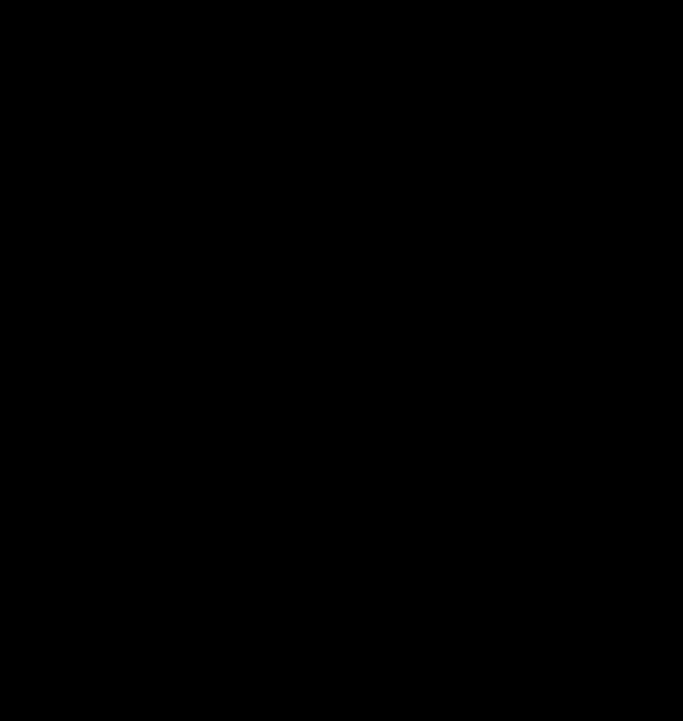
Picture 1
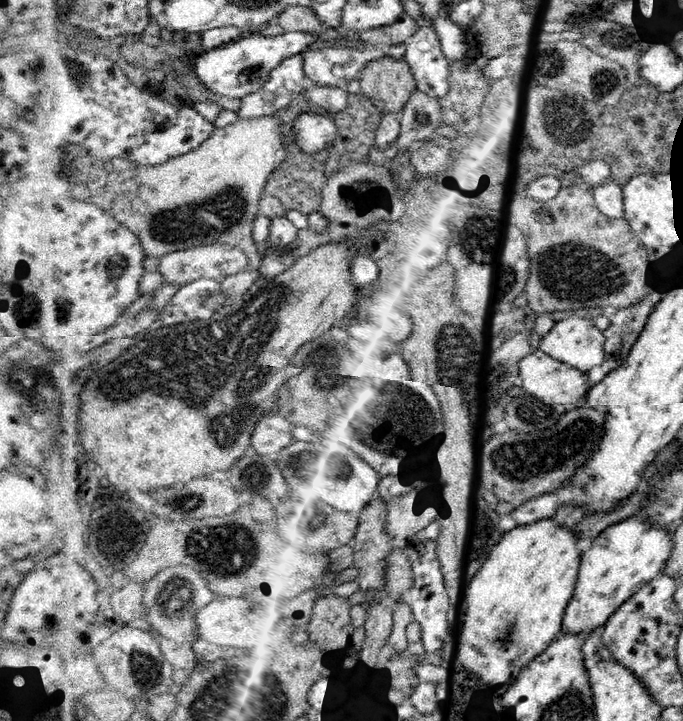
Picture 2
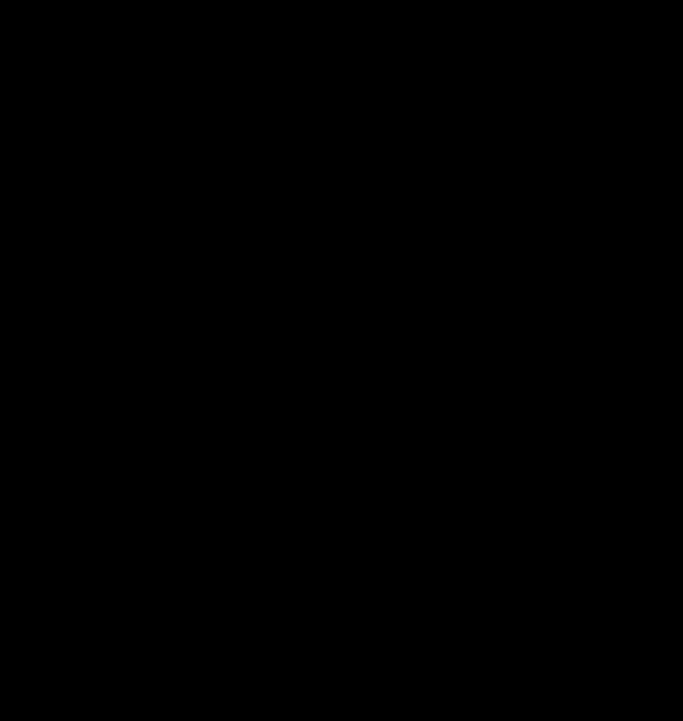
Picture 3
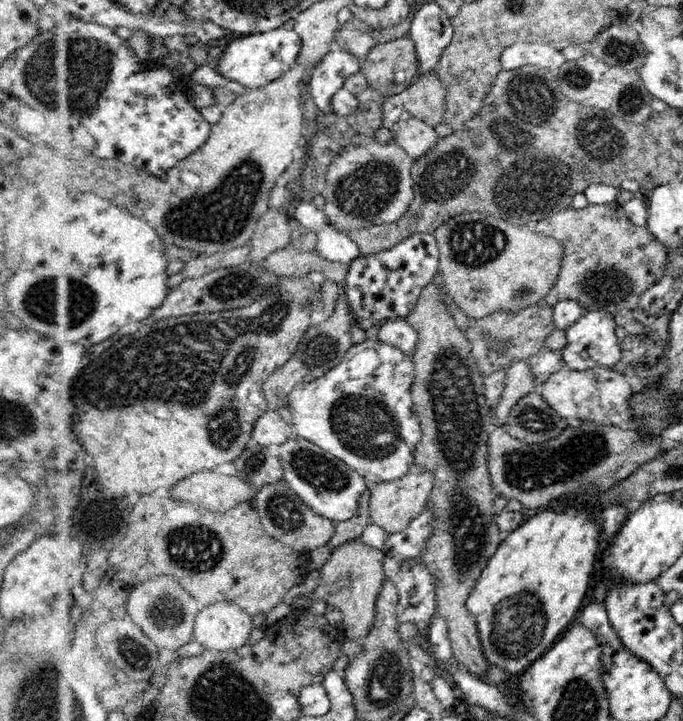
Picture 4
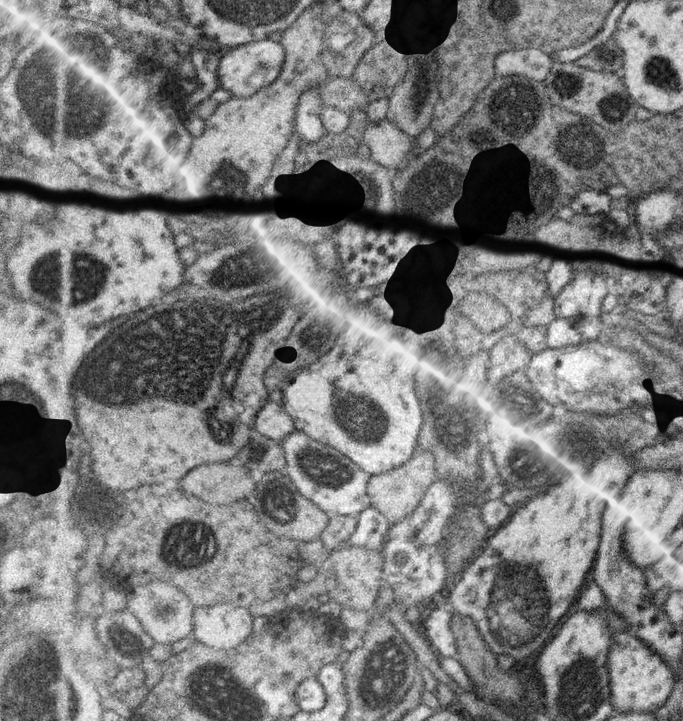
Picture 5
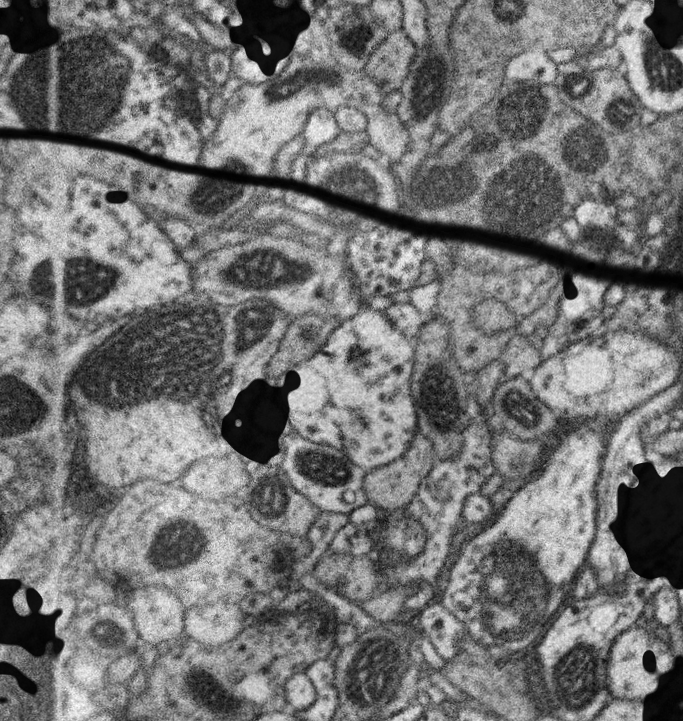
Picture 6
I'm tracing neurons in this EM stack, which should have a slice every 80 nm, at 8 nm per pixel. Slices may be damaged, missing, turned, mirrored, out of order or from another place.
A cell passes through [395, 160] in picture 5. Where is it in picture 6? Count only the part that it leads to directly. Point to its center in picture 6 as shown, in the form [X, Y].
[209, 185]

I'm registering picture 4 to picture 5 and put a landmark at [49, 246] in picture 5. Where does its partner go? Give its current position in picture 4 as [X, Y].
[46, 269]

